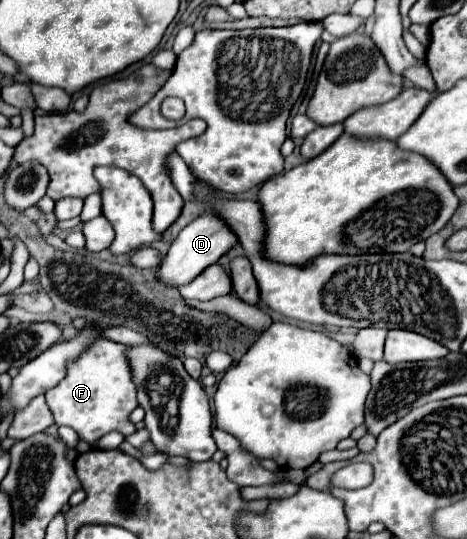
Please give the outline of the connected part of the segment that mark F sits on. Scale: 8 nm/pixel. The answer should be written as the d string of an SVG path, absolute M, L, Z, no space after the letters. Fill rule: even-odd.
M94 339L84 353L66 365L66 377L58 387L46 393L48 407L54 415L56 425L72 427L82 441L90 447L110 431L120 431L124 435L136 433L136 425L130 423L130 413L136 409L136 385L132 381L130 365L124 357L128 347L108 339Z

